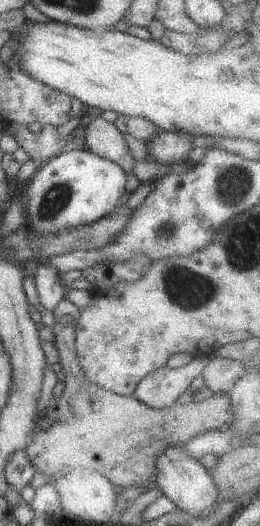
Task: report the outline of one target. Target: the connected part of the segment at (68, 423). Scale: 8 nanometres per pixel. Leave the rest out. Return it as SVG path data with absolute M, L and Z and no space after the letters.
M67 298L61 299L52 310L53 328L55 334L58 360L67 362L63 368L65 372L65 388L54 400L50 398L47 406L36 414L35 425L30 434L29 444L24 448L27 458L35 472L41 472L48 480L54 481L65 476L75 469L90 470L104 476L112 485L121 487L144 485L148 491L156 488L149 480L154 474L156 456L164 451L165 447L180 447L185 440L193 434L201 434L208 430L219 429L226 426L230 417L230 404L225 393L212 393L209 398L201 402L182 405L175 401L169 406L154 409L145 406L142 402L126 395L118 395L102 389L98 384L92 383L81 370L74 349L74 328L78 319L78 309Z

